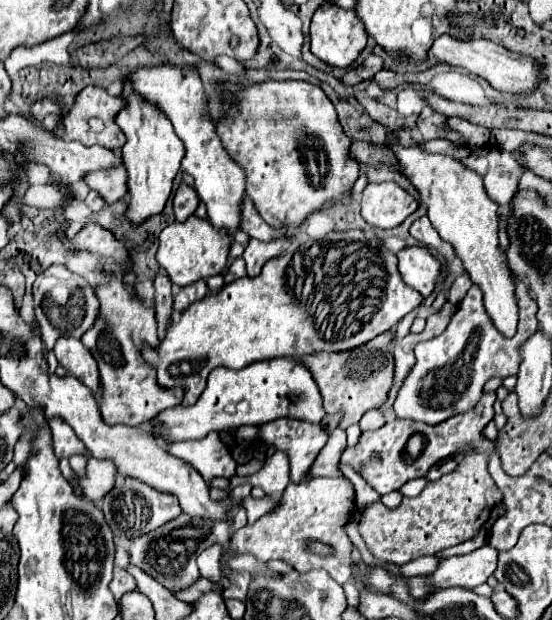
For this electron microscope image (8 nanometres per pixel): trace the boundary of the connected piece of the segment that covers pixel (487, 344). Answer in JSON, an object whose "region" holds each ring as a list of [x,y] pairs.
{"region":[[[512,275],[516,285],[516,301],[518,301],[518,331],[514,337],[504,337],[492,325],[484,303],[482,289],[472,285],[466,297],[460,301],[458,311],[450,319],[450,325],[442,335],[422,341],[416,345],[416,363],[408,377],[404,379],[396,399],[394,399],[394,415],[400,419],[414,419],[428,425],[438,425],[452,415],[464,413],[482,399],[482,387],[492,377],[508,377],[518,373],[520,355],[518,345],[536,331],[536,301],[530,297],[528,287]]]}

